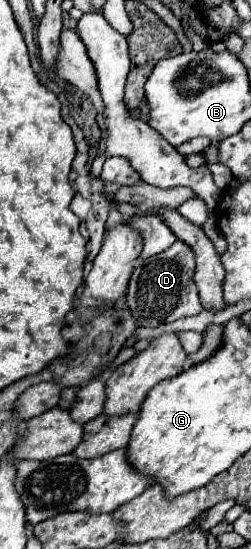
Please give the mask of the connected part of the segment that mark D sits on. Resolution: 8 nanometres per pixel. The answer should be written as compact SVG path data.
M175 241L165 253L159 253L157 257L139 261L133 269L133 277L129 281L127 291L129 311L139 321L139 325L159 327L165 323L173 323L181 317L201 313L203 305L193 283L193 271L195 271L193 251L183 241Z

